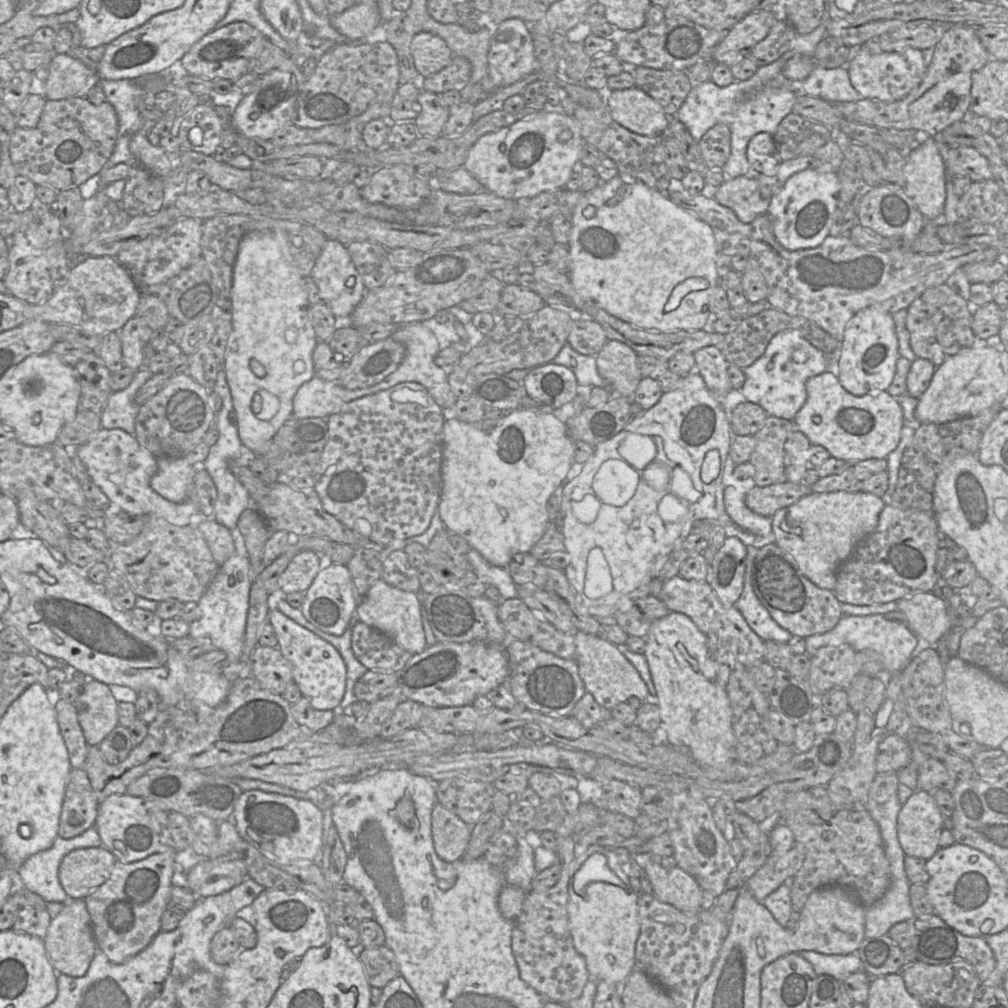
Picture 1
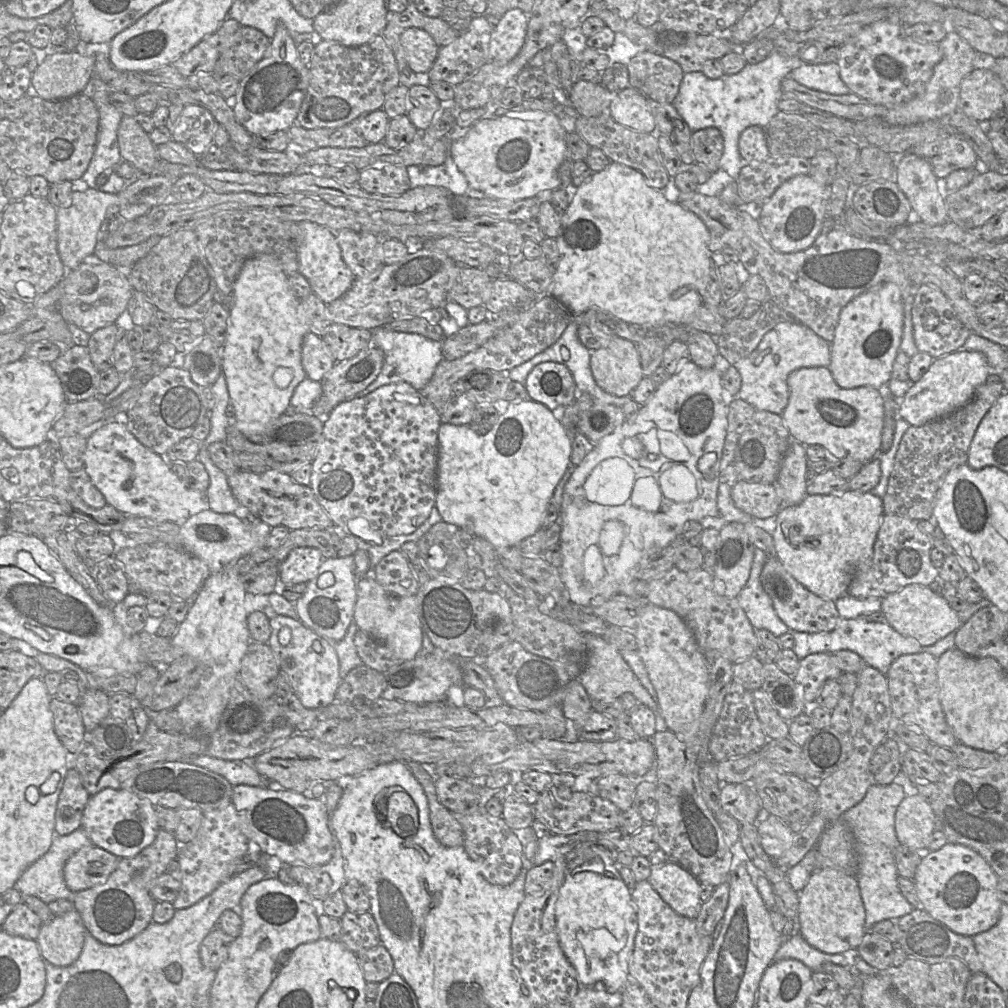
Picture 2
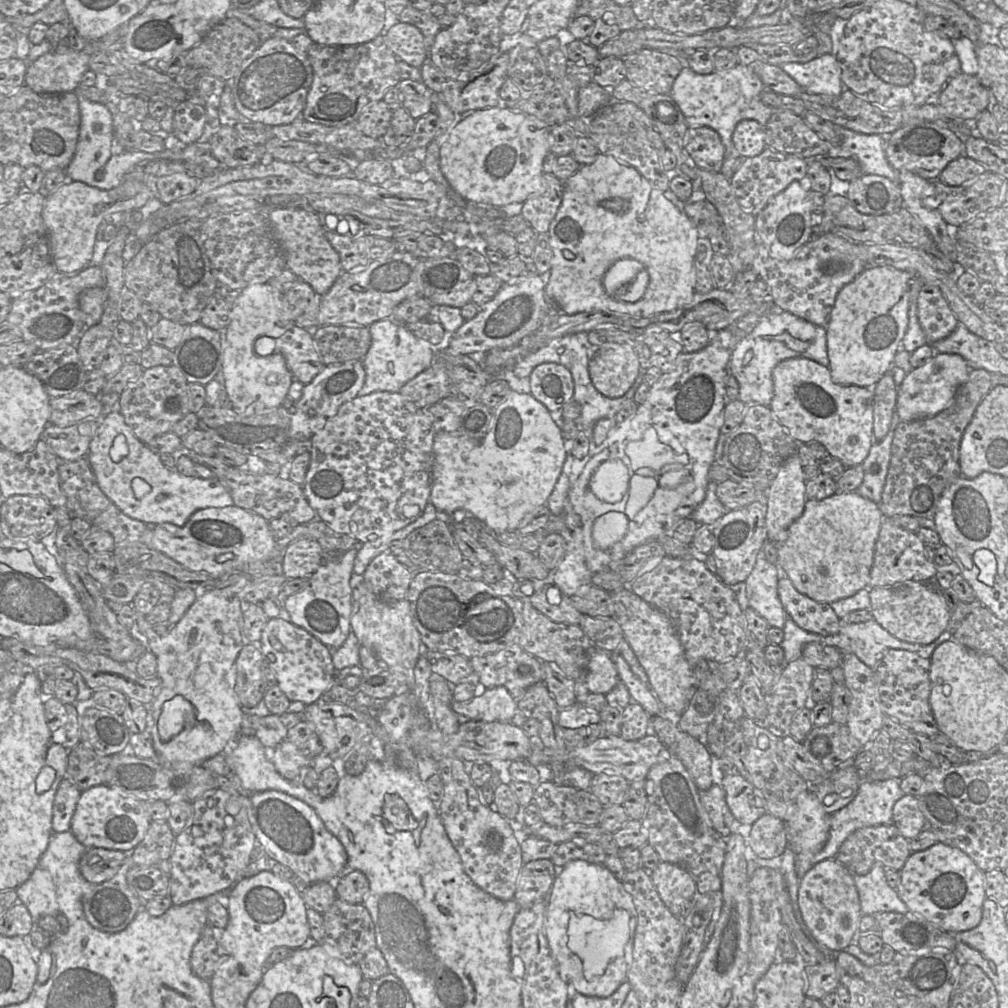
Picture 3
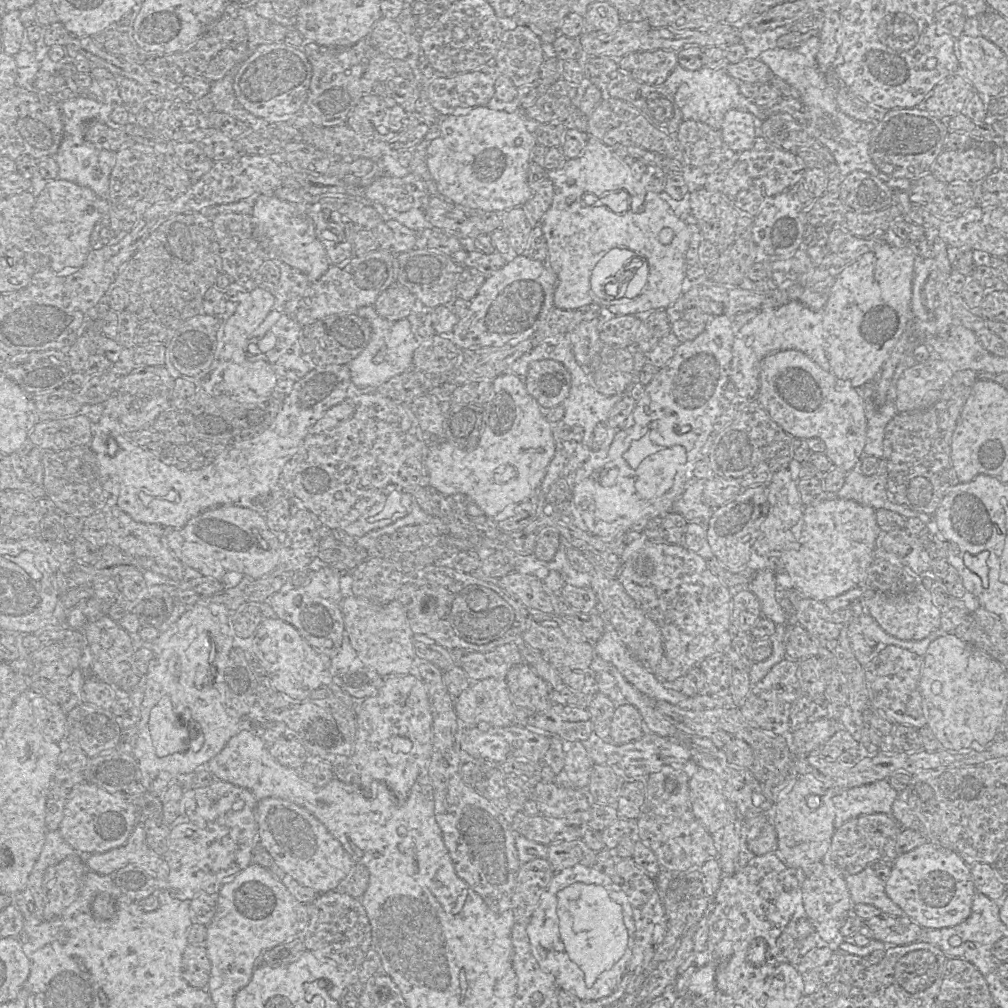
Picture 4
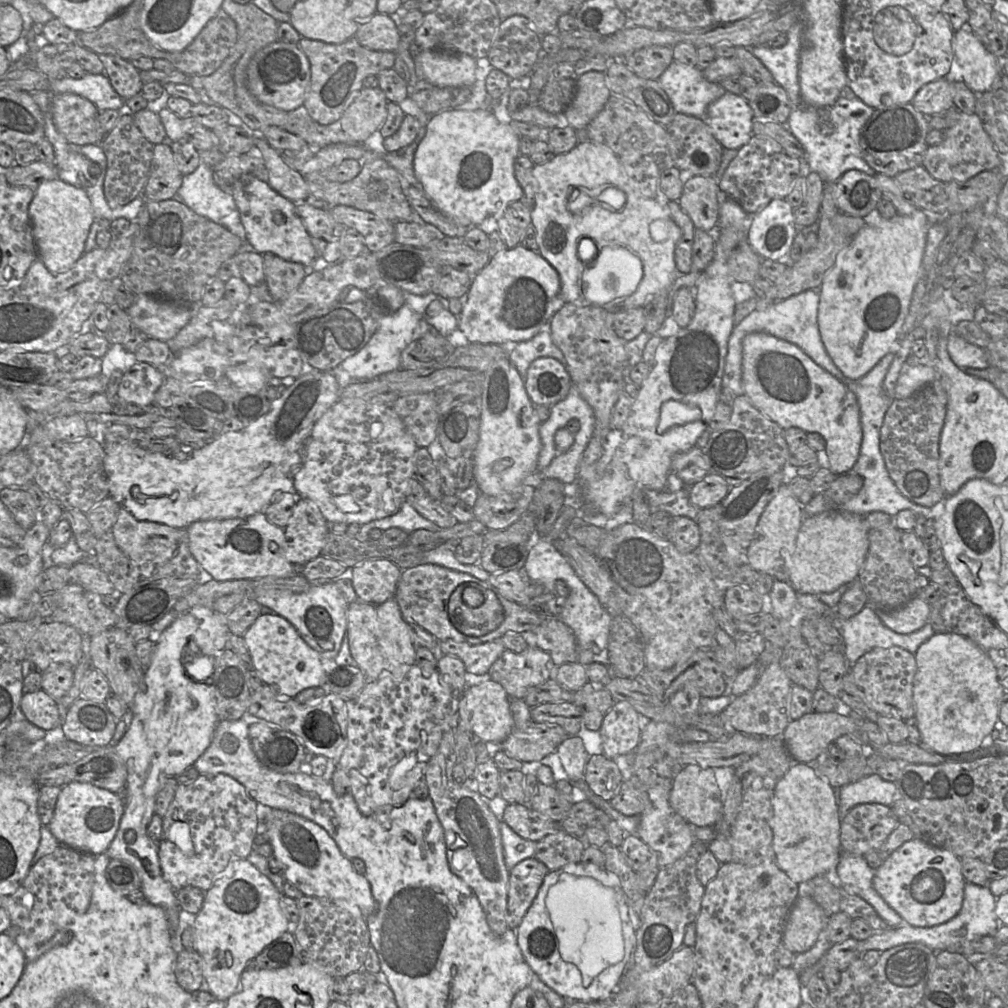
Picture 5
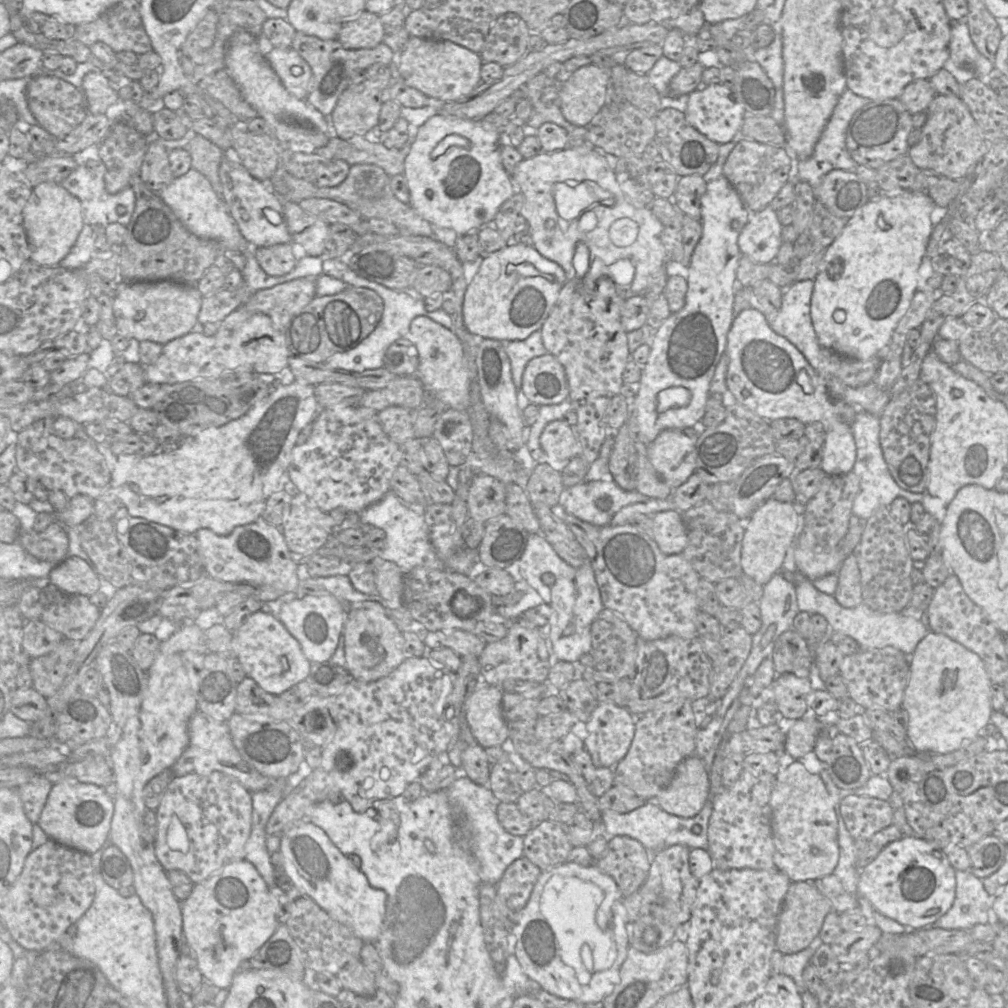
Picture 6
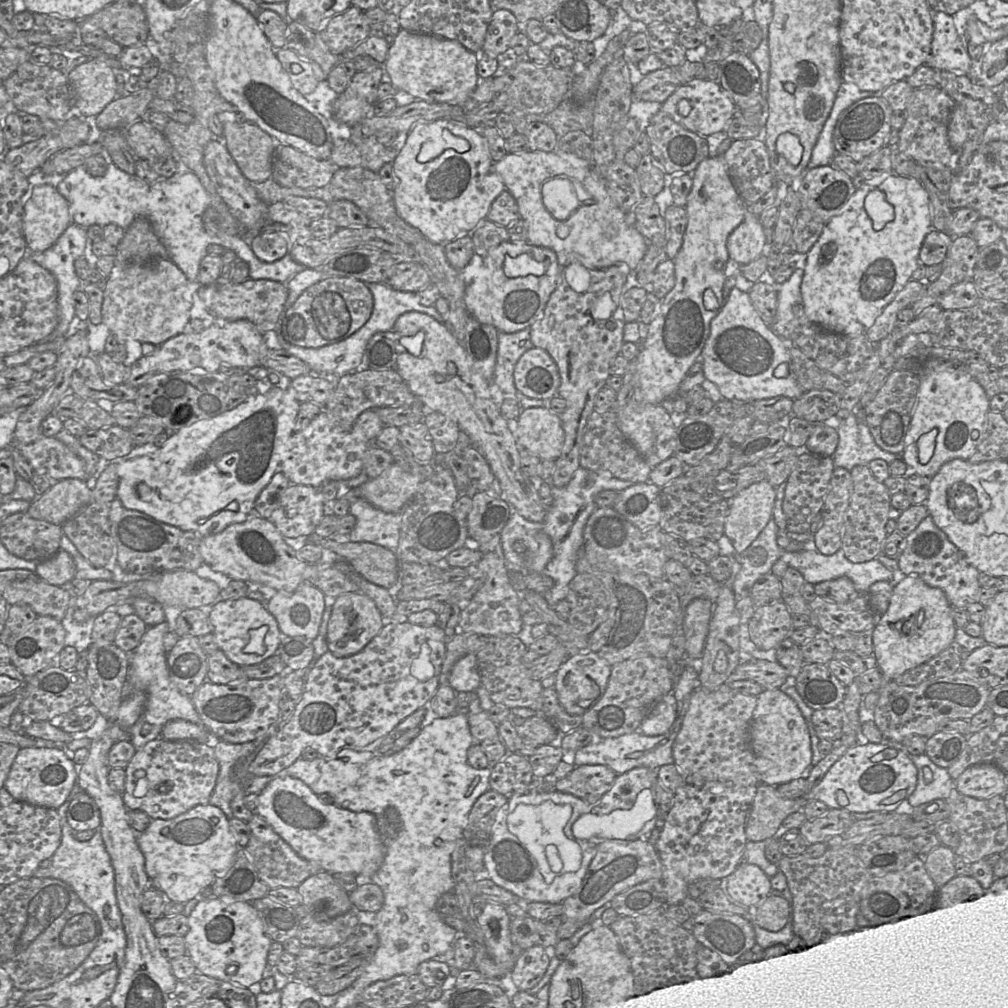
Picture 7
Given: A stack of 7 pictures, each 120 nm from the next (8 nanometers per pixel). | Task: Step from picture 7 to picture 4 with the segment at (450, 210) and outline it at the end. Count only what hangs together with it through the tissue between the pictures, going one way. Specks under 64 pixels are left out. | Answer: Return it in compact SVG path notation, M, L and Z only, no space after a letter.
M478 106L442 118L440 135L427 149L427 165L438 191L454 204L486 212L504 211L523 207L532 196L527 171L536 144L532 126L522 115Z

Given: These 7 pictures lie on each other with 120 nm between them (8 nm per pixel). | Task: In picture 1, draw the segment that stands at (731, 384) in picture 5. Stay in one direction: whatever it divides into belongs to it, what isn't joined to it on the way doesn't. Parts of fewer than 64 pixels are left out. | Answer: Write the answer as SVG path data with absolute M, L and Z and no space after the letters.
M785 330L771 339L765 353L757 361L742 370L745 374L745 383L741 392L747 402L758 404L768 415L793 421L807 400L807 380L827 371L827 357L806 340L800 331Z

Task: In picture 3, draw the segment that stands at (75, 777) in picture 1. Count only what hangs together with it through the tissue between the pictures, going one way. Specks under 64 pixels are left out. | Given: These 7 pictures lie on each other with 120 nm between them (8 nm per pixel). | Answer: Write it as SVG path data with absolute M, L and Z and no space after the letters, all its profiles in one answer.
M67 778L58 786L52 808L52 830L66 832L70 830L71 819L76 809L81 791Z

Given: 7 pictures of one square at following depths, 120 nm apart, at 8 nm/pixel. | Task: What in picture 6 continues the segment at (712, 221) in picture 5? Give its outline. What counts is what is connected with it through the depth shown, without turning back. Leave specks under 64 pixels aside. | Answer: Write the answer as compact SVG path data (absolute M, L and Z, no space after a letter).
M701 176L679 177L674 193L676 207L683 215L700 222L701 197L706 189L707 182Z

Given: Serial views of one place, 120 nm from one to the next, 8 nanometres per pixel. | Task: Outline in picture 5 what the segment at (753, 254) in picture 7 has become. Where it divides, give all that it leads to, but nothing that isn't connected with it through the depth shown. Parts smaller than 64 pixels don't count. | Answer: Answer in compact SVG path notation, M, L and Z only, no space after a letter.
M774 199L749 217L748 241L761 259L779 261L789 255L797 234L793 209L785 199Z

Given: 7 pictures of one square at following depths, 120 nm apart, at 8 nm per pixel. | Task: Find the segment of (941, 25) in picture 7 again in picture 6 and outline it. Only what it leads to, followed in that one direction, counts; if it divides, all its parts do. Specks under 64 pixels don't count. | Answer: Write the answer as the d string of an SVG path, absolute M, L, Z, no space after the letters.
M951 21L949 60L979 80L993 69L993 62L979 53L973 44L965 21Z

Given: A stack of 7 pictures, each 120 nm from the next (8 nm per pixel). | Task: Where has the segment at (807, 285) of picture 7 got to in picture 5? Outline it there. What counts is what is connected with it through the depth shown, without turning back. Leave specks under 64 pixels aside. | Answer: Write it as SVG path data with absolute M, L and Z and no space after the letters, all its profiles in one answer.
M874 209L863 219L865 225L854 235L849 246L839 252L834 266L825 275L822 284L818 289L819 305L817 321L821 340L833 363L848 381L858 381L864 377L886 354L890 352L891 346L897 341L904 320L909 311L915 285L923 275L922 260L927 241L928 229L930 227L928 217L922 209L917 209L911 216L897 215L890 219L882 217L878 210Z

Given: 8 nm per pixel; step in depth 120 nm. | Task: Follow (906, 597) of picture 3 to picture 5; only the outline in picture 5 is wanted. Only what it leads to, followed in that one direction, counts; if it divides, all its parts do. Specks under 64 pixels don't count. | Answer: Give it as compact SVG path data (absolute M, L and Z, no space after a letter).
M916 594L904 606L893 610L875 610L882 623L899 634L909 634L928 623L930 605Z

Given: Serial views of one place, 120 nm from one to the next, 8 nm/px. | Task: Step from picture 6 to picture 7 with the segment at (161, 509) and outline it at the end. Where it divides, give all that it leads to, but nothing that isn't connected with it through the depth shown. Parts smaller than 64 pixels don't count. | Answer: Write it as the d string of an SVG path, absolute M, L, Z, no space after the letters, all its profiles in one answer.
M274 385L267 393L254 394L230 411L224 412L213 418L197 421L189 426L181 428L170 435L162 446L155 446L153 443L148 443L134 447L128 455L110 461L116 463L119 477L117 498L131 510L148 513L165 523L172 524L190 533L198 534L203 538L214 536L224 530L230 529L234 525L249 519L254 514L260 513L260 493L269 484L274 474L277 471L281 471L284 467L284 460L290 448L290 436L294 430L299 406L300 402L292 395L290 388L281 389Z

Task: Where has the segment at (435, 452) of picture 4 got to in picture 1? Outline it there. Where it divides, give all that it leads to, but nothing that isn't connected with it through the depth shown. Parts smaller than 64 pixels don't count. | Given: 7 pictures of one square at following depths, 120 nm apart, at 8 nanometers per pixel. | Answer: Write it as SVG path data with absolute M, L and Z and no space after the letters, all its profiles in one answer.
M519 408L506 412L502 423L492 432L483 432L477 424L469 424L449 416L443 424L441 441L441 460L440 460L440 497L437 511L443 522L443 527L448 531L453 531L465 538L471 548L475 549L490 564L507 567L508 563L516 553L528 553L534 544L543 536L549 522L547 514L547 501L552 493L558 488L561 482L575 462L575 452L573 441L567 435L567 429L563 422L551 413L542 411L531 411Z

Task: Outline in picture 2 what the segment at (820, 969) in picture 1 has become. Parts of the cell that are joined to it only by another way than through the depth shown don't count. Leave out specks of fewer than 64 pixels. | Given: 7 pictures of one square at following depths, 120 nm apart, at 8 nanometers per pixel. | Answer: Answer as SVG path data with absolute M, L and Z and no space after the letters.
M793 920L793 922L792 936L784 939L774 956L773 962L795 959L805 964L813 972L820 971L822 964L827 962L843 967L854 967L853 959L849 959L842 954L827 954L809 945L800 935L799 920Z

